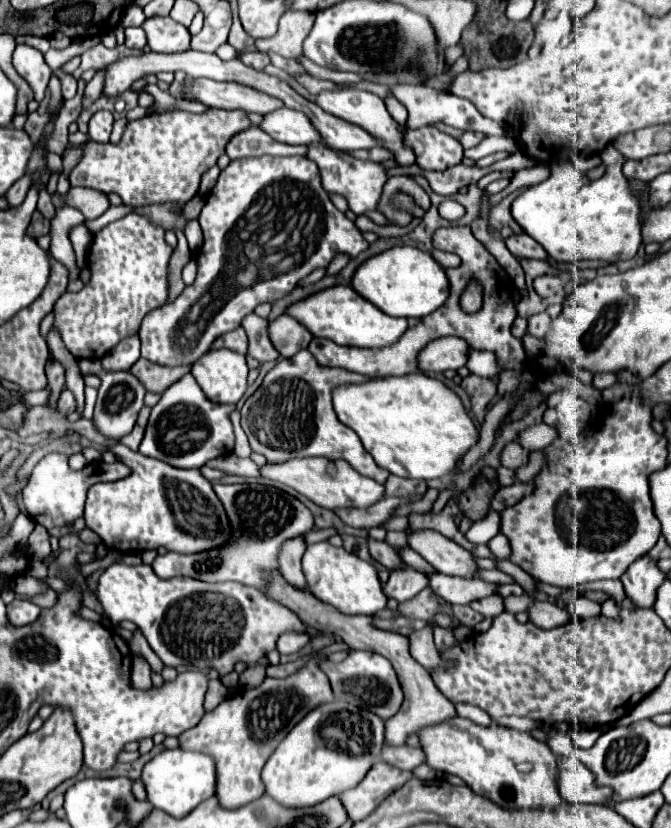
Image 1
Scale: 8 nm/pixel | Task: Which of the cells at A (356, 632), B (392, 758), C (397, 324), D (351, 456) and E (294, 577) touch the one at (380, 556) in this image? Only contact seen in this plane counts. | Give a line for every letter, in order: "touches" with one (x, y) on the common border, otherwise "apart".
A: apart
B: apart
C: apart
D: apart
E: apart

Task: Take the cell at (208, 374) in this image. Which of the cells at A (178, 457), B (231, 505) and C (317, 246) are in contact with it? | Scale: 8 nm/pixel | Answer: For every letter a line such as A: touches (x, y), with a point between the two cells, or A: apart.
A: touches (206, 395)
B: apart
C: touches (201, 356)

